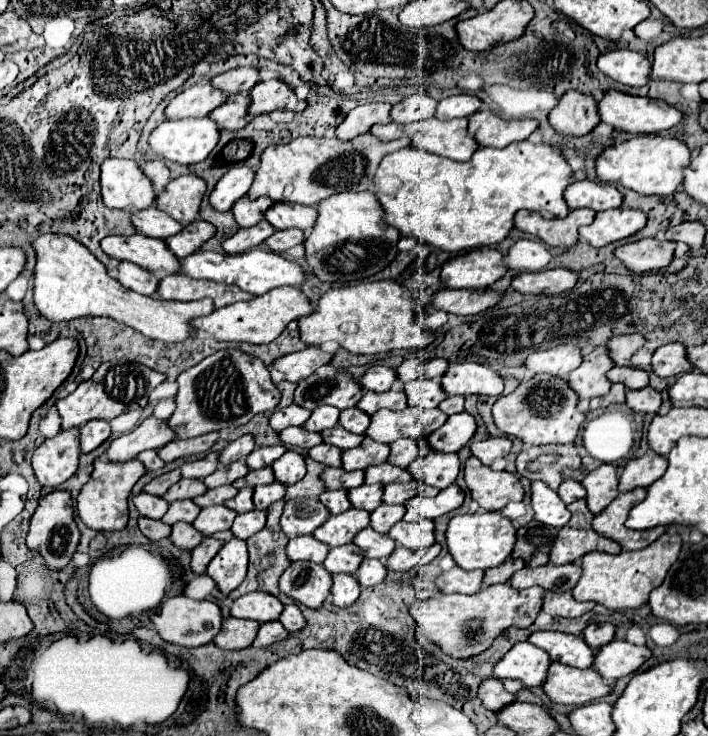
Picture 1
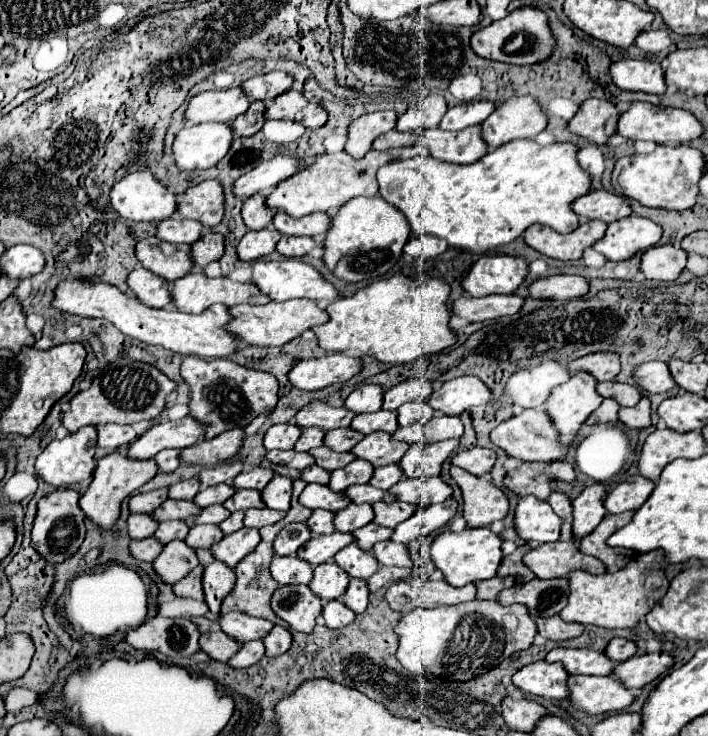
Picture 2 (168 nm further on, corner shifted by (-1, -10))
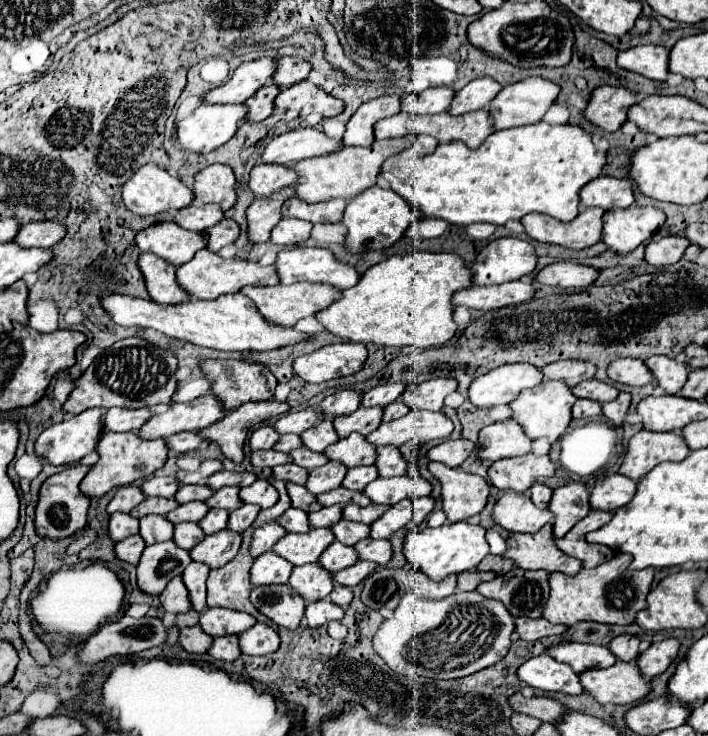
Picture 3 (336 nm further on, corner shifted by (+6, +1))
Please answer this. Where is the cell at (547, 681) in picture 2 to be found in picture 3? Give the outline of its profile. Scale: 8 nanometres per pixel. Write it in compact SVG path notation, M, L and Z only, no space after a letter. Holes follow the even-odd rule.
M546 653L528 659L518 669L518 677L530 687L536 687L542 691L560 691L568 695L584 693L584 687L578 675L566 663L560 663Z

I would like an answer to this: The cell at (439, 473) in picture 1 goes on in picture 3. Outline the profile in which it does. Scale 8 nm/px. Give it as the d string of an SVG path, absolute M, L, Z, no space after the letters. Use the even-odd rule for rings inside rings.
M408 475L390 477L390 479L374 479L364 487L364 495L378 505L396 505L406 497L426 497L430 495L432 487L426 479L414 479Z

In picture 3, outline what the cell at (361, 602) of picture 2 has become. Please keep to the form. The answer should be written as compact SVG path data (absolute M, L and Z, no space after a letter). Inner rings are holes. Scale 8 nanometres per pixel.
M334 585L332 593L330 593L330 601L346 609L350 605L350 601L352 601L352 589L350 587L342 587L342 585Z

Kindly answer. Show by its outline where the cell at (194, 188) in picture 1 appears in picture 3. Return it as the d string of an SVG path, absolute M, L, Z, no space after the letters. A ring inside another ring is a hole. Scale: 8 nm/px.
M214 163L196 175L194 183L194 203L218 203L224 211L232 209L236 203L236 177L228 165Z

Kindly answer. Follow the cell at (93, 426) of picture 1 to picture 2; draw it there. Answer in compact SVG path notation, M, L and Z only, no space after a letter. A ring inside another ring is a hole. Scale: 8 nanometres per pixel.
M103 424L97 426L97 446L99 448L119 448L123 444L133 442L137 432L133 426L119 426L119 424Z

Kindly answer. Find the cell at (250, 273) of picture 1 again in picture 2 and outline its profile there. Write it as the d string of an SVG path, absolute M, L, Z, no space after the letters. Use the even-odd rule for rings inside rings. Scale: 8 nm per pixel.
M255 260L251 264L253 268L253 276L251 276L251 284L255 284L263 294L267 294L271 300L283 302L283 300L291 300L291 298L309 298L309 300L335 300L339 294L337 290L323 280L323 276L309 264L301 262L301 260L279 260L279 262L267 262L267 260Z

